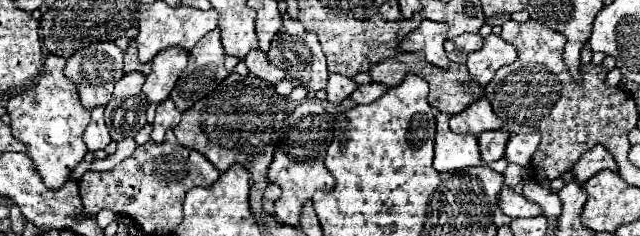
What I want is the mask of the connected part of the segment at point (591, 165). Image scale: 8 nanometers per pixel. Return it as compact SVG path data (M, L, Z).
M598 145L592 151L584 153L582 159L578 159L578 163L572 167L572 173L578 183L584 183L590 177L594 177L594 173L598 173L602 169L610 169L610 171L618 173L618 165L614 163L610 151L606 151L604 145Z

